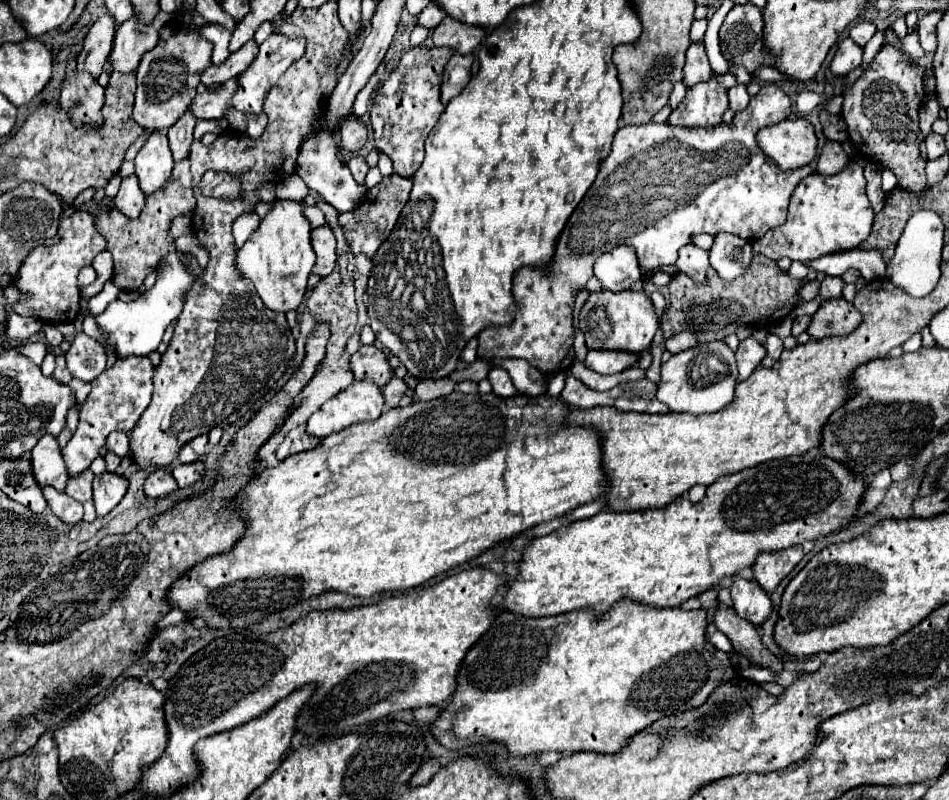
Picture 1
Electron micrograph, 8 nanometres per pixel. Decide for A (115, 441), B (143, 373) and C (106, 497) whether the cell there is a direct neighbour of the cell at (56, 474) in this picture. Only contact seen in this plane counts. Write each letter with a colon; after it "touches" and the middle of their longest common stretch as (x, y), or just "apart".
A: apart
B: touches (64, 463)
C: apart

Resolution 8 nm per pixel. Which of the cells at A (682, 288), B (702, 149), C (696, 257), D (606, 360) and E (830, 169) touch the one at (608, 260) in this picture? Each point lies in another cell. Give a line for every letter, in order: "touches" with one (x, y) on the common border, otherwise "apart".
A: apart
B: touches (615, 247)
C: apart
D: apart
E: apart

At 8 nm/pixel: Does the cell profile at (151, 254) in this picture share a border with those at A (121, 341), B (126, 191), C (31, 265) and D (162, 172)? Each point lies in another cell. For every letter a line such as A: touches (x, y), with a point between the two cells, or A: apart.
A: touches (164, 258)
B: touches (129, 217)
C: touches (98, 232)
D: touches (164, 184)

